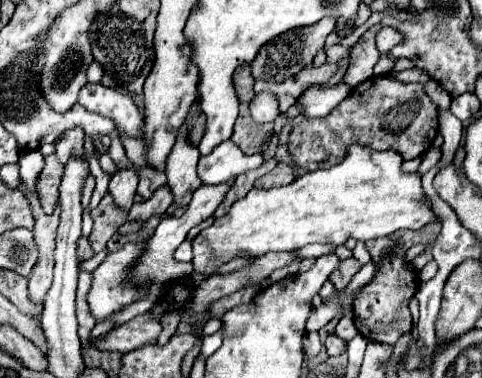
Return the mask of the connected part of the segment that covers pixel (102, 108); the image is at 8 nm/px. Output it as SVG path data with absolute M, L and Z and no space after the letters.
M87 83L81 89L79 103L87 111L109 117L115 123L117 131L123 131L123 133L127 133L131 137L141 135L143 115L139 113L139 109L137 109L137 105L133 103L131 97L127 97L127 95L115 91L115 89L103 87L101 83L97 83L97 85Z

